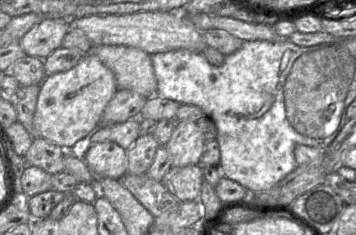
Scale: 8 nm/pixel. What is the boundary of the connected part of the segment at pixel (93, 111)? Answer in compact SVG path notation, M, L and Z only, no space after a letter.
M95 53L85 54L70 70L45 77L40 84L41 89L33 119L38 136L70 152L78 152L88 141L88 137L99 126L107 104L118 91L113 72Z

